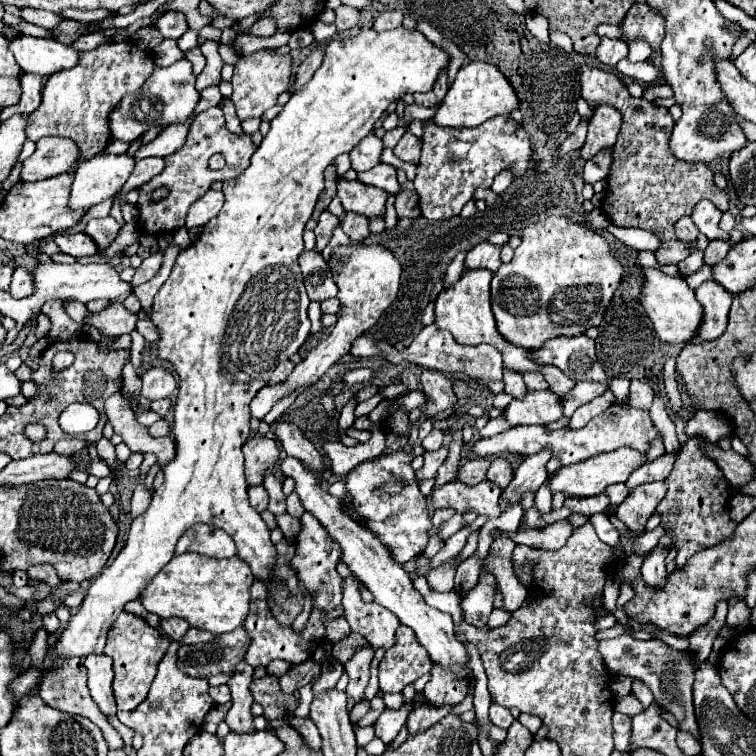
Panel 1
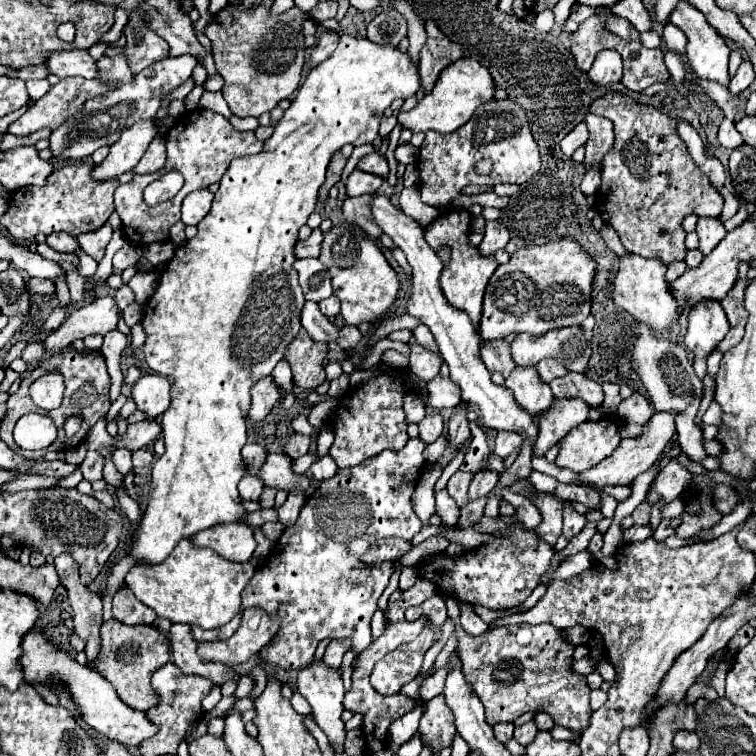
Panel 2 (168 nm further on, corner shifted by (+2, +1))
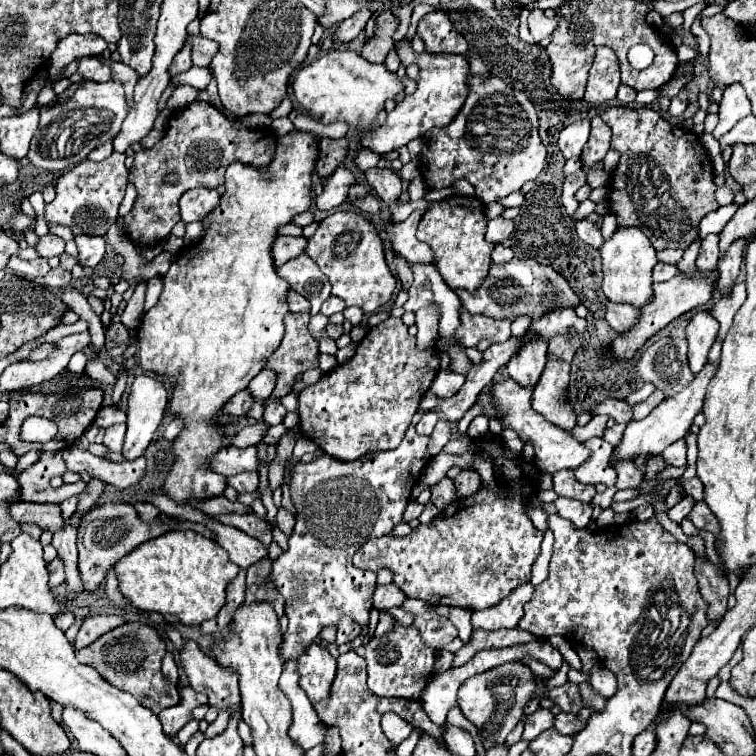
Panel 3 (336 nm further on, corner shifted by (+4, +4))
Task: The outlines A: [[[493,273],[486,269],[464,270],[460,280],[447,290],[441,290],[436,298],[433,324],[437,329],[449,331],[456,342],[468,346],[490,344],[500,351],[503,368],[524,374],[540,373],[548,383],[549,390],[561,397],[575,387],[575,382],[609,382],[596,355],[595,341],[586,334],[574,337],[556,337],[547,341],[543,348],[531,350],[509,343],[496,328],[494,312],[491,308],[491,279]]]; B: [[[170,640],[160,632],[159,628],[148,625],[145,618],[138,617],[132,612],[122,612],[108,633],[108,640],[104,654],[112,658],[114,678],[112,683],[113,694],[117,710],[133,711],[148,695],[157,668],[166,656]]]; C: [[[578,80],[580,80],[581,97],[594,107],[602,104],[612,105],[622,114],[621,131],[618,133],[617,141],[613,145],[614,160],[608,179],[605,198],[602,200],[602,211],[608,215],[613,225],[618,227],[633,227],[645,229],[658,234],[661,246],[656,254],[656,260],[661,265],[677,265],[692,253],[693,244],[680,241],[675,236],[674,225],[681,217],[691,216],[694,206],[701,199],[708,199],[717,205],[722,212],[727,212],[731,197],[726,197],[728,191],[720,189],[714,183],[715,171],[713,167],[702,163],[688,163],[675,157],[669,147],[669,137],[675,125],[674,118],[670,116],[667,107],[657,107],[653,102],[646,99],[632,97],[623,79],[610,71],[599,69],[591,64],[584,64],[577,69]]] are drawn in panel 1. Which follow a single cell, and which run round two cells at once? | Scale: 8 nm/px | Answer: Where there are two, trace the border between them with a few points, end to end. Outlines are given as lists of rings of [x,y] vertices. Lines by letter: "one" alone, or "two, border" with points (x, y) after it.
A: two, border (530, 351), (530, 354), (537, 360), (542, 363), (554, 364), (574, 382)
B: one
C: one

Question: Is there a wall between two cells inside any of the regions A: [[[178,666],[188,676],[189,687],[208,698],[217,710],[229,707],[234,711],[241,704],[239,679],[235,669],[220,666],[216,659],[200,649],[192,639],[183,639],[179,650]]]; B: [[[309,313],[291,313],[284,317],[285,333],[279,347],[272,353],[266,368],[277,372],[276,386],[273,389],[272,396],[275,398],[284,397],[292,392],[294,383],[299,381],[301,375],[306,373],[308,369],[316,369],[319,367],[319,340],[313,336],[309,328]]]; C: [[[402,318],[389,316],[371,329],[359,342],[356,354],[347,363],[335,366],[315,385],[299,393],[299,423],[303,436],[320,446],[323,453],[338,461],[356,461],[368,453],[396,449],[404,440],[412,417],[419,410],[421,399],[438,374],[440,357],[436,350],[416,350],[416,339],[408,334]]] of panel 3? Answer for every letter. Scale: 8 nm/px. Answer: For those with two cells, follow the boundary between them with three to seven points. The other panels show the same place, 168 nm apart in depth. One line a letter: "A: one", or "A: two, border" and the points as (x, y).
A: one
B: one
C: one

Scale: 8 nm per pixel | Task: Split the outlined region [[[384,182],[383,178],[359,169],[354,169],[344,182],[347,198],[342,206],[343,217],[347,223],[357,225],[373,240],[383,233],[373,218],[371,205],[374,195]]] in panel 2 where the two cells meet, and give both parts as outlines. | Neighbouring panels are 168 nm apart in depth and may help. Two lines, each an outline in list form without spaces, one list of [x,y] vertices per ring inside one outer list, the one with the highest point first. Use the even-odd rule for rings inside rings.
[[[354,169],[354,171],[346,178],[344,188],[346,189],[347,198],[355,198],[361,194],[375,193],[379,187],[386,182],[383,178],[362,172],[362,170]]]
[[[366,193],[355,198],[346,198],[342,206],[345,221],[357,225],[373,240],[378,239],[383,233],[382,228],[376,224],[371,210],[374,195],[375,193]]]

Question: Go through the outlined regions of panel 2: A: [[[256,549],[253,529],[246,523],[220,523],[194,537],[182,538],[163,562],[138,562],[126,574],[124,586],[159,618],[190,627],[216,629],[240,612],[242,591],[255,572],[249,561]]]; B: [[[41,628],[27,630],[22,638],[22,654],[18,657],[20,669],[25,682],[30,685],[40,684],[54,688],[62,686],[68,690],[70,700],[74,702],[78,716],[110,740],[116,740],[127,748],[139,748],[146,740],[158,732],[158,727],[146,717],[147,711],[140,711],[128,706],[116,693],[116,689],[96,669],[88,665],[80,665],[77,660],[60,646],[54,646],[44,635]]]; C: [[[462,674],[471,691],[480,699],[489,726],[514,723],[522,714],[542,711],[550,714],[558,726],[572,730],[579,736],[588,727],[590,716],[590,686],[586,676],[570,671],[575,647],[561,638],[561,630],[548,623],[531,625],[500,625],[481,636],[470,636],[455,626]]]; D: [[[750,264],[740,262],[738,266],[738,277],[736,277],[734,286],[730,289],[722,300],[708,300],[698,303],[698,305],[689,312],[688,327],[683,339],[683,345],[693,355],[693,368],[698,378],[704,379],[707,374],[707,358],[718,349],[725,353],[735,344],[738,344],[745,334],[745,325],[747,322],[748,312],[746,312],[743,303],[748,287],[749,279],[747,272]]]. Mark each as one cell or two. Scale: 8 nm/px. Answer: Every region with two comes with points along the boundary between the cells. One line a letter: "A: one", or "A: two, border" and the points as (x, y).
A: two, border (190, 539), (195, 545), (210, 547), (222, 557), (231, 561), (248, 562)
B: one
C: one
D: two, border (719, 301), (718, 303), (728, 323), (728, 331), (717, 344), (717, 348)

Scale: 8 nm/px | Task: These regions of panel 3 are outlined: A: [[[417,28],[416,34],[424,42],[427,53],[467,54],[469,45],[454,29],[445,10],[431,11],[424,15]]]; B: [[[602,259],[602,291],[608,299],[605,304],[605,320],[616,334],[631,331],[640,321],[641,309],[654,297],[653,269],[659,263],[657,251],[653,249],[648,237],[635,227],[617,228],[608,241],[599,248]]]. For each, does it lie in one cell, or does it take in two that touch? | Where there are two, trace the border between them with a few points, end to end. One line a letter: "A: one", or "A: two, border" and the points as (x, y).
A: one
B: two, border (608, 302), (632, 304), (640, 309)

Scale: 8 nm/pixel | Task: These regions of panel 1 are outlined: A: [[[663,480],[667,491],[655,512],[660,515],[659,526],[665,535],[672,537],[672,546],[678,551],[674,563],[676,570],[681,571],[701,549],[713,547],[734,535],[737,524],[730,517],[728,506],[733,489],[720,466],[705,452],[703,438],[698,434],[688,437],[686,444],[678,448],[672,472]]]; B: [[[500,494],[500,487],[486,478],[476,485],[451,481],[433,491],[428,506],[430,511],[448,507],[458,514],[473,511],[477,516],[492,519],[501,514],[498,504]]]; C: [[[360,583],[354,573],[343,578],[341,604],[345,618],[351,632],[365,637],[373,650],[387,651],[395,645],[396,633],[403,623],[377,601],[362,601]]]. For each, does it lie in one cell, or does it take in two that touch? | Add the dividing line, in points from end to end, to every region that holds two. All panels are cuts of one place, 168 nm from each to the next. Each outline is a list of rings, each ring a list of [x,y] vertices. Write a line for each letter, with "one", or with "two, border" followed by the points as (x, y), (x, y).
A: one
B: one
C: one

